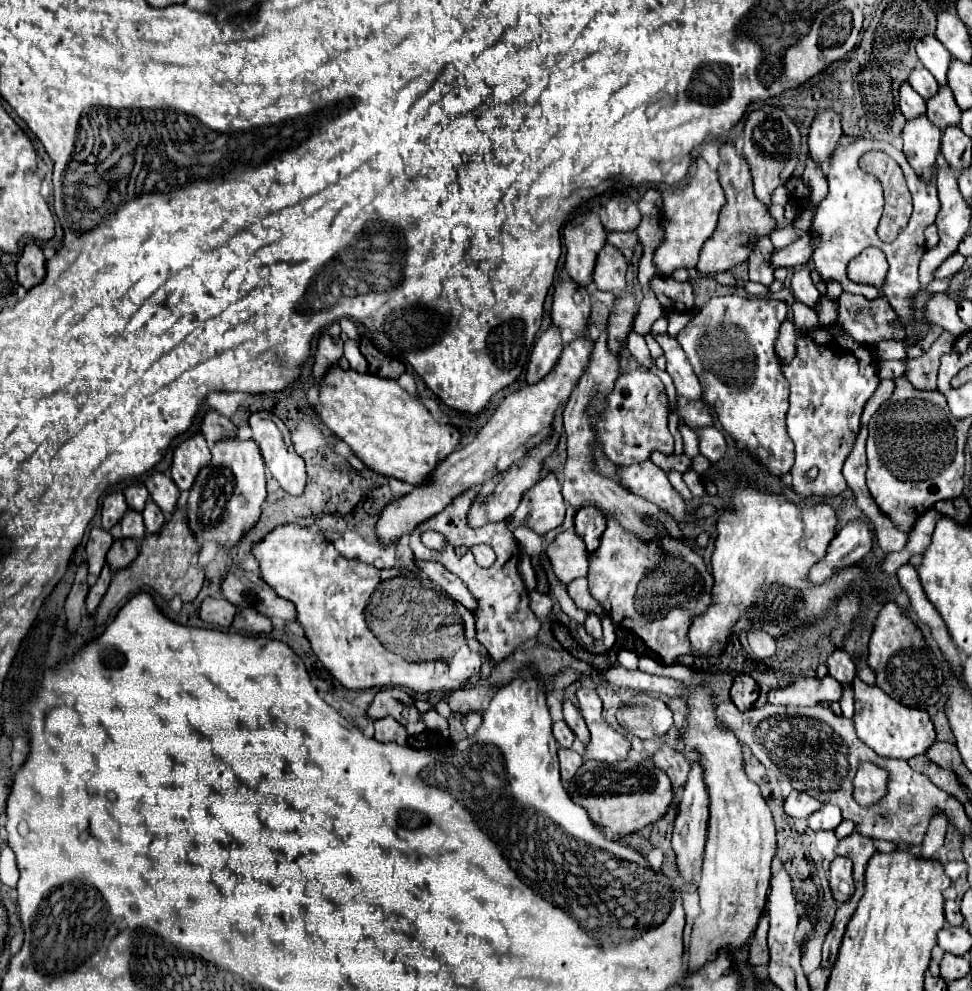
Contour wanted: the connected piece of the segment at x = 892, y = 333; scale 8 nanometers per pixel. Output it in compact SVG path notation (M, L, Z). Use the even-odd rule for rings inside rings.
M842 293L838 305L838 325L852 333L858 343L880 343L888 339L904 341L907 337L886 297L870 301L862 295Z

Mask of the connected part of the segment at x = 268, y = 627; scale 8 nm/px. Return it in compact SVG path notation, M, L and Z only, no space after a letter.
M242 609L232 623L232 631L242 635L268 635L272 631L272 621L258 613L256 609Z

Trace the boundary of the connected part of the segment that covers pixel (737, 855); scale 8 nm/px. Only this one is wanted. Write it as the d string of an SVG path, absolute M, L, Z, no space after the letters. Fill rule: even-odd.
M692 687L686 697L686 705L690 709L688 715L688 731L684 733L686 743L686 757L688 761L694 761L694 753L700 753L700 761L704 763L704 779L710 791L710 821L708 821L708 839L706 839L706 855L704 855L704 867L702 867L702 879L698 883L700 893L700 915L694 921L692 939L690 939L690 969L698 969L710 959L716 957L716 953L724 947L738 949L746 945L758 925L760 911L766 903L768 887L770 887L770 863L776 855L776 831L772 813L766 805L766 801L760 795L760 789L756 783L752 783L742 765L742 747L734 733L728 729L722 729L716 725L710 687Z

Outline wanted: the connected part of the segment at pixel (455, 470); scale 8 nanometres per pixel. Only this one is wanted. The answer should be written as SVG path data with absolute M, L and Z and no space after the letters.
M588 337L572 341L560 355L560 361L550 371L548 377L544 377L536 385L528 385L518 389L516 393L504 397L504 401L498 405L494 415L488 419L488 423L480 429L476 439L458 451L454 451L448 459L444 459L436 471L432 473L430 481L422 487L414 487L406 497L386 505L382 511L382 517L376 525L376 533L382 543L396 543L400 537L410 533L418 523L424 519L430 519L432 515L440 513L450 501L460 495L462 491L470 487L482 485L486 479L494 477L496 473L512 467L520 457L528 453L530 447L538 445L542 439L550 435L550 425L554 419L554 413L558 407L566 405L572 389L576 387L578 379L588 367L588 357L592 353L592 343Z

